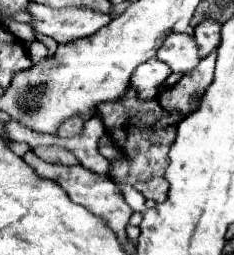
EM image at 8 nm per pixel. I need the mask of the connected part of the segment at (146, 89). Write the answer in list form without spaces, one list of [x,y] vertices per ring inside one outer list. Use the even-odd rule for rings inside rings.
[[[151,58],[135,68],[131,76],[131,88],[137,92],[139,100],[153,100],[159,92],[159,86],[169,74],[171,70],[167,70],[163,62],[159,62],[157,58]]]

